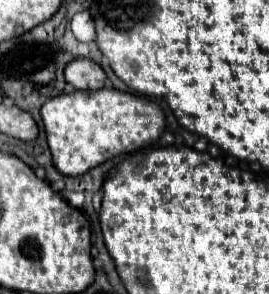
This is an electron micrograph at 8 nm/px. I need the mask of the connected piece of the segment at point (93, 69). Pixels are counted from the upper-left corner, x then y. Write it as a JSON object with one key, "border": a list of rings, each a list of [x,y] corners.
{"border":[[[74,58],[66,70],[64,70],[64,78],[68,84],[72,84],[76,90],[98,90],[104,86],[106,74],[104,70],[88,60],[88,58]]]}

